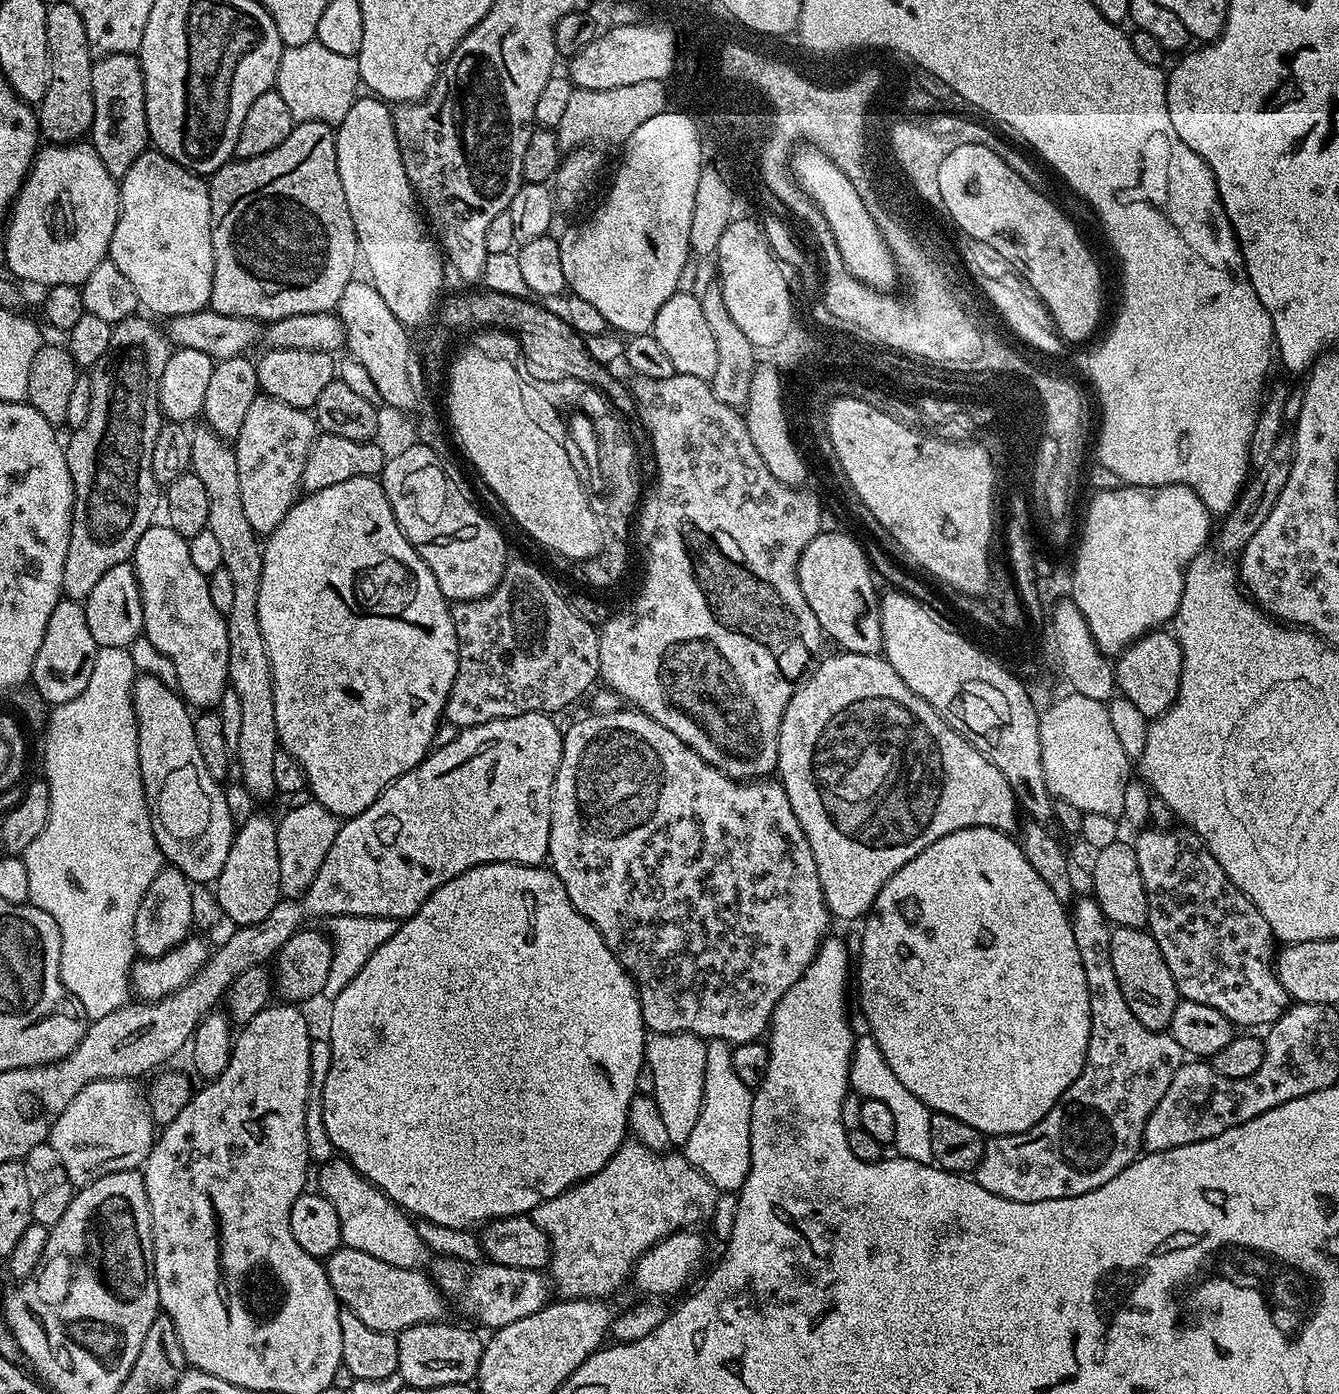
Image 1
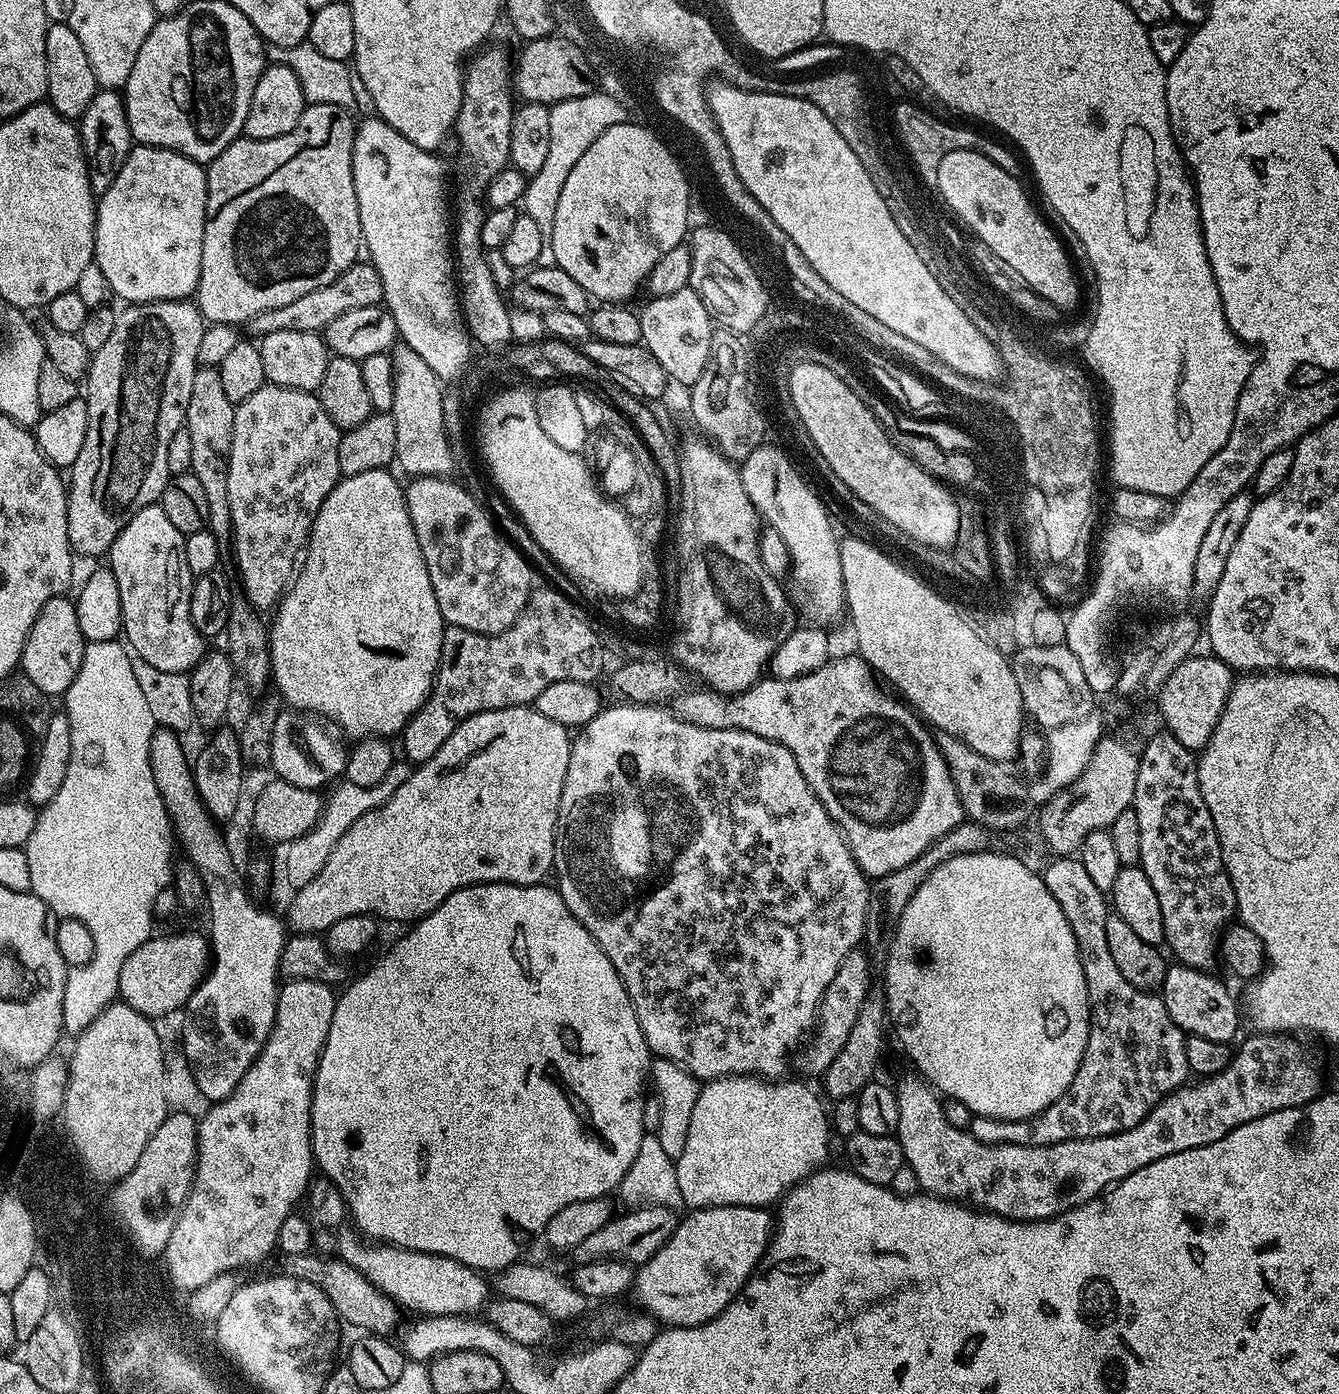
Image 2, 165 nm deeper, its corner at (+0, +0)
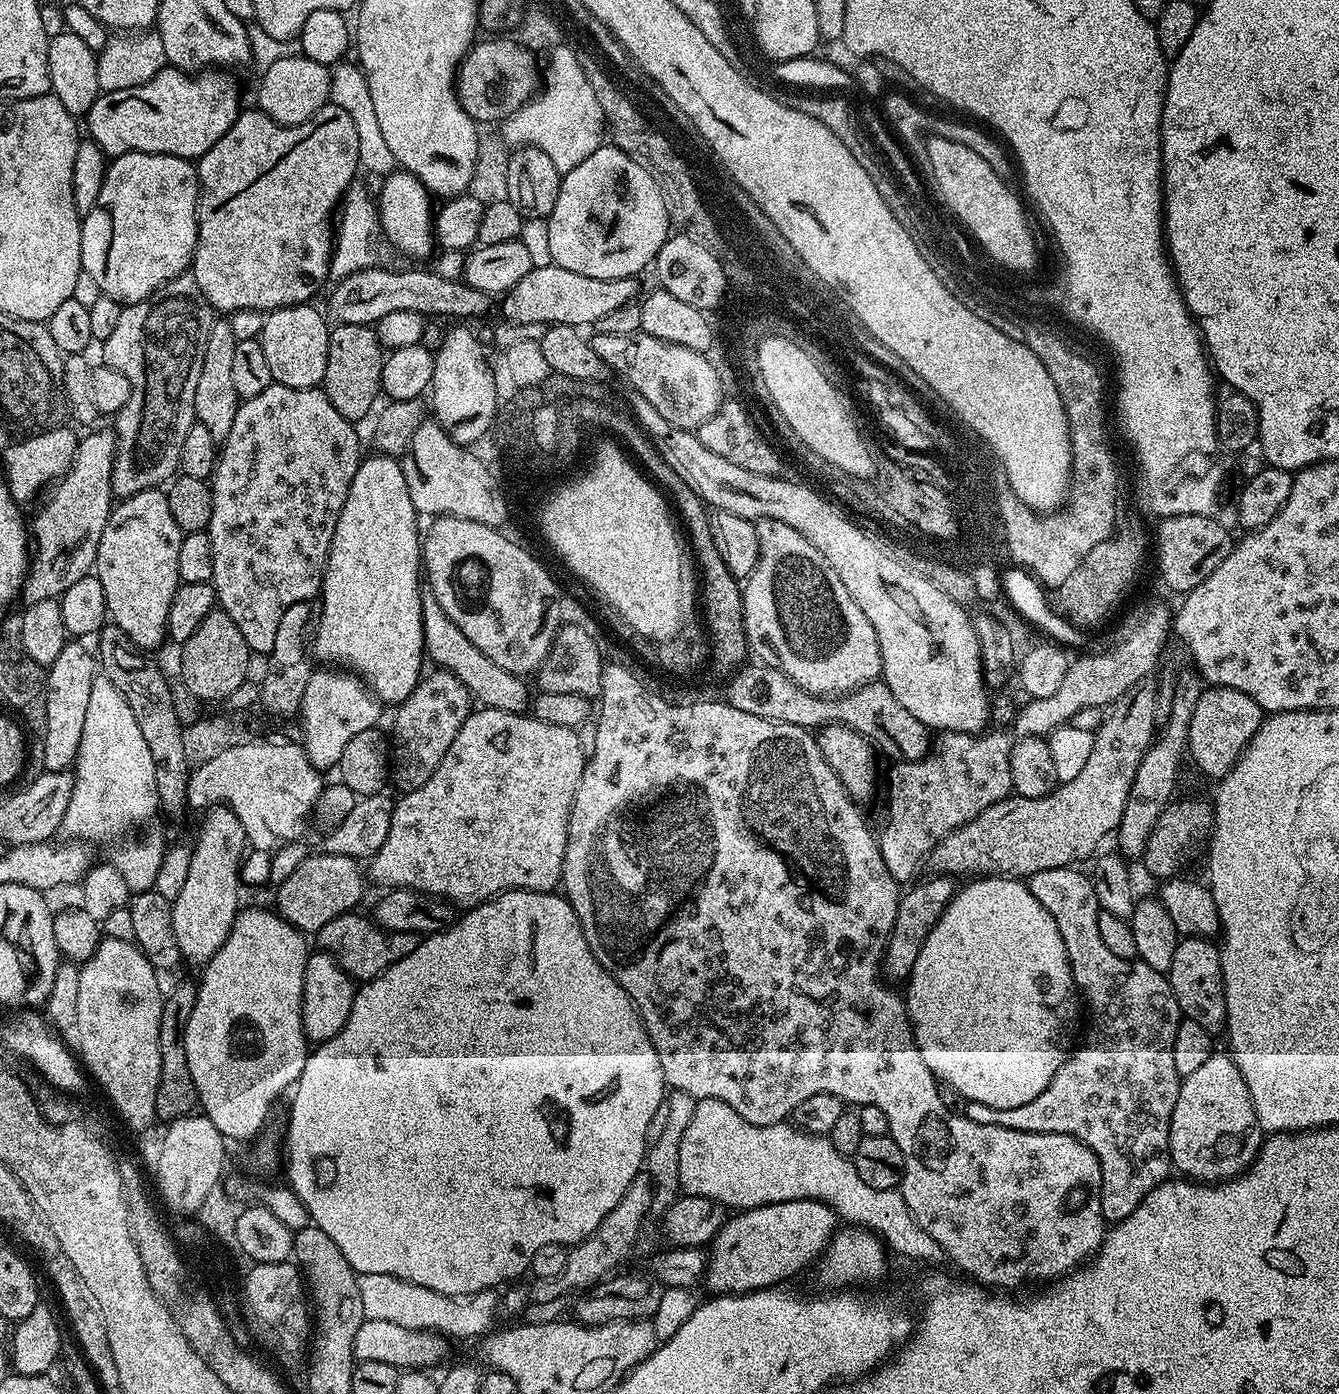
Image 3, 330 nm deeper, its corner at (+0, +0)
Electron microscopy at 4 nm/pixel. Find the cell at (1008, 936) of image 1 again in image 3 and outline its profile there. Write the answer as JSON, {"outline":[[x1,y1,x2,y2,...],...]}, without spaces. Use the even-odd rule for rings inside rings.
{"outline":[[999,874,973,879,961,892,959,889,953,895,948,909,941,914,934,928,930,930,922,946,922,954,918,954,918,962,914,962,912,972,906,978,907,984,908,1021,912,1023,916,1045,926,1066,930,1066,932,1075,939,1083,954,1086,954,1090,959,1090,967,1100,982,1102,986,1106,995,1108,1026,1106,1026,1102,1034,1102,1034,1098,1038,1098,1038,1094,1042,1094,1042,1090,1050,1086,1054,1074,1058,1074,1058,1066,1062,1066,1062,1062,1073,1047,1072,1035,1076,1032,1076,1019,1079,1018,1080,1012,1082,1016,1082,1004,1078,999,1078,989,1070,970,1066,946,1062,942,1062,934,1058,934,1054,918,1050,918,1042,902,1034,898,1027,883,1016,878,1005,878]]}

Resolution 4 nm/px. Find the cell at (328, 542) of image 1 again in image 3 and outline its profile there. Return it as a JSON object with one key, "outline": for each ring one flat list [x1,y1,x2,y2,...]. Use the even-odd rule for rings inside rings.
{"outline":[[372,454,372,457,361,459,360,465,358,466,358,470,354,474,354,482,350,482,350,494,346,494,346,502,342,506,342,510,338,514,338,522,334,526,334,538,332,539,332,545,330,546,330,554,328,555,328,565,326,566,326,570,324,571,324,584,320,587,320,594,318,597,318,605,320,604,320,610,318,606,318,619,315,621,314,627,314,639,316,638,316,654,314,650,314,656,317,660,323,662,328,666,339,666,344,670,351,670,356,673,357,676,360,677,361,680,364,681,370,691,372,691,373,696,376,697,377,700,383,702,385,705,392,704,391,706,399,706,404,699,407,698,413,690,416,689,416,684,418,681,422,679,422,671,420,672,420,663,425,663,426,653,424,650,424,631,422,630,422,602,420,601,422,595,422,589,420,589,420,584,422,588,422,528,419,528,416,525,416,519,418,519,418,513,416,511,416,507,414,506,414,502,410,502,410,490,406,486,406,478,404,477,404,470,399,459,385,456,383,454]]}

